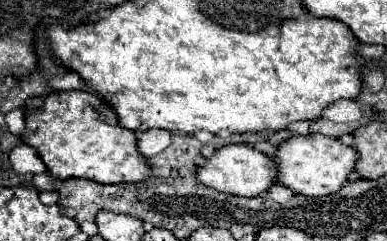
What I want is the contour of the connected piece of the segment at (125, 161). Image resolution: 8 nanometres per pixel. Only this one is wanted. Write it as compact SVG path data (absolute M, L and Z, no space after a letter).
M51 92L41 110L27 110L23 142L33 146L47 170L61 180L87 178L101 184L143 182L151 174L149 160L137 148L133 130L123 128L115 110L93 92Z

